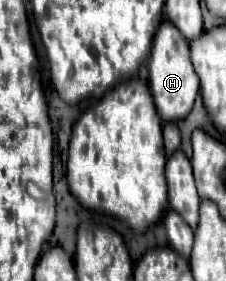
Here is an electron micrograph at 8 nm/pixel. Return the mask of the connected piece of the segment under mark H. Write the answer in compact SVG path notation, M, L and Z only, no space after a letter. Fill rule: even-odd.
M161 22L161 30L157 30L157 38L153 38L153 50L149 56L149 88L153 94L153 102L163 120L179 120L185 118L199 94L199 78L193 70L189 58L189 42L169 26L169 22Z

